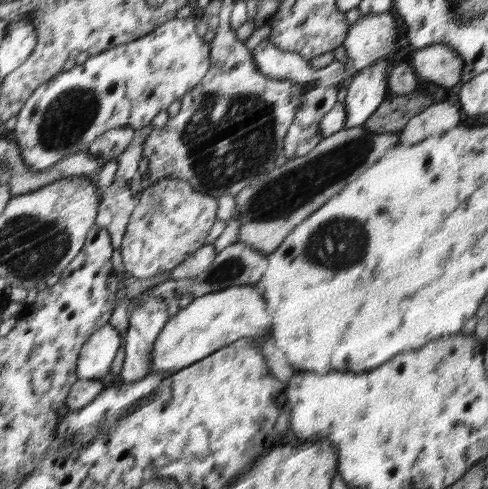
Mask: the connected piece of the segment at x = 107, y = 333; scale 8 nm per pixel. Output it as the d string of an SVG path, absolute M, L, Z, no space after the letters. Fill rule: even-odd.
M108 323L92 333L78 358L78 377L82 380L98 380L110 372L112 360L118 354L120 336L118 330Z

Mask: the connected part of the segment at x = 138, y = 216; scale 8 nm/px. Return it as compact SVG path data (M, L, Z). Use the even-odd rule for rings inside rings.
M178 178L158 179L137 200L120 248L128 277L150 278L175 269L185 258L205 246L204 240L217 221L217 199L196 191L192 184Z

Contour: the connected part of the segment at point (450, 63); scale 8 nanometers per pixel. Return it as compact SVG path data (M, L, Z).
M436 43L412 51L410 63L415 74L421 79L427 79L443 87L453 88L463 78L463 58L447 44Z

